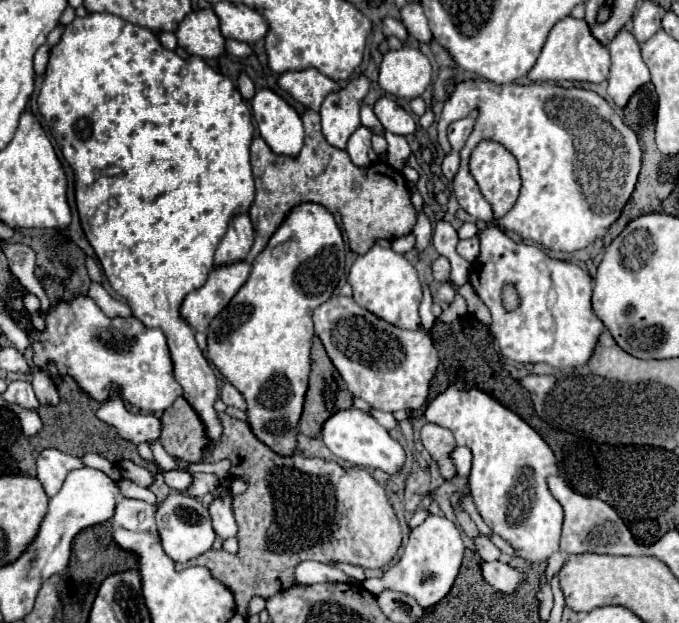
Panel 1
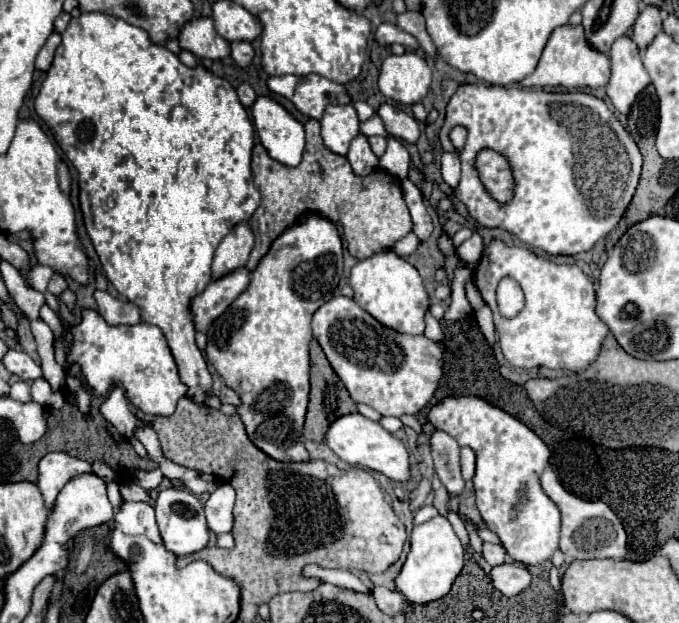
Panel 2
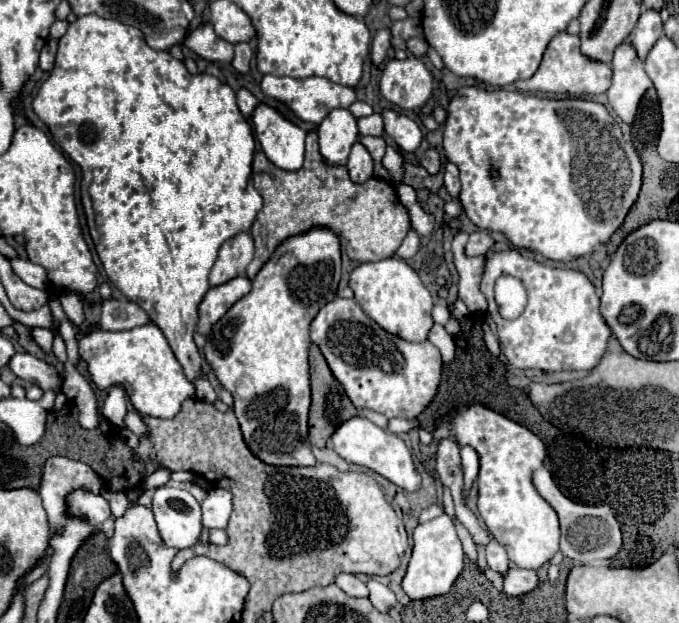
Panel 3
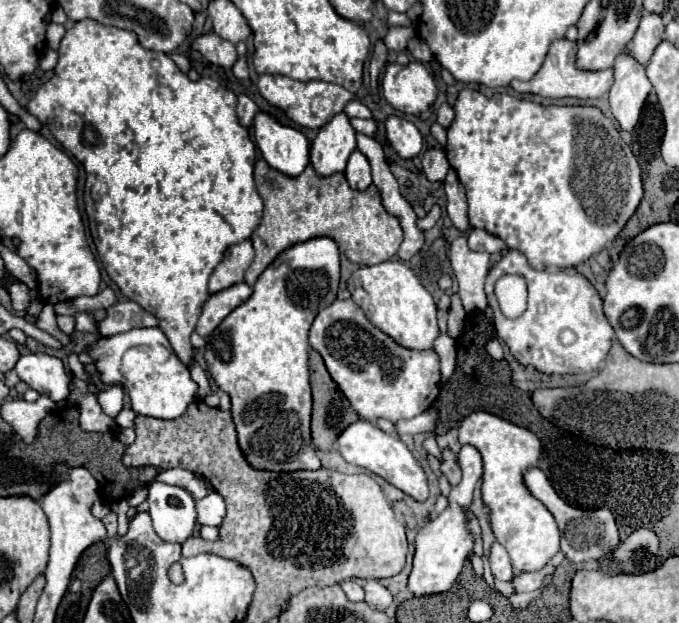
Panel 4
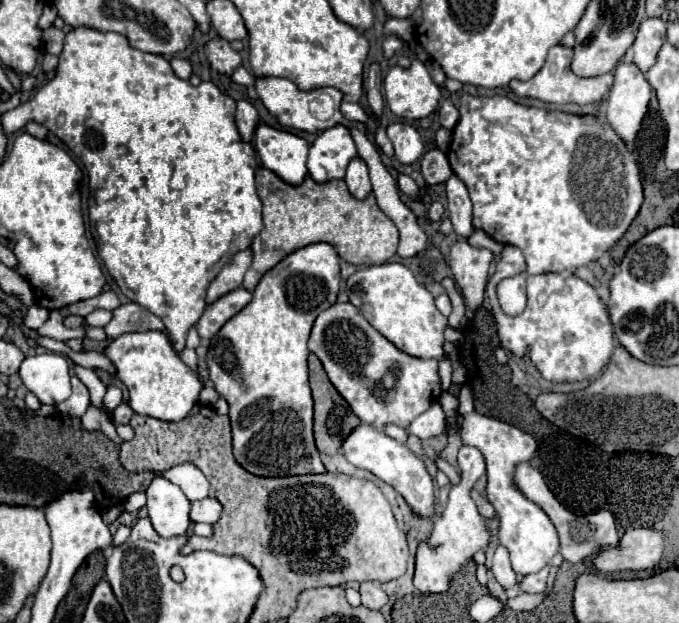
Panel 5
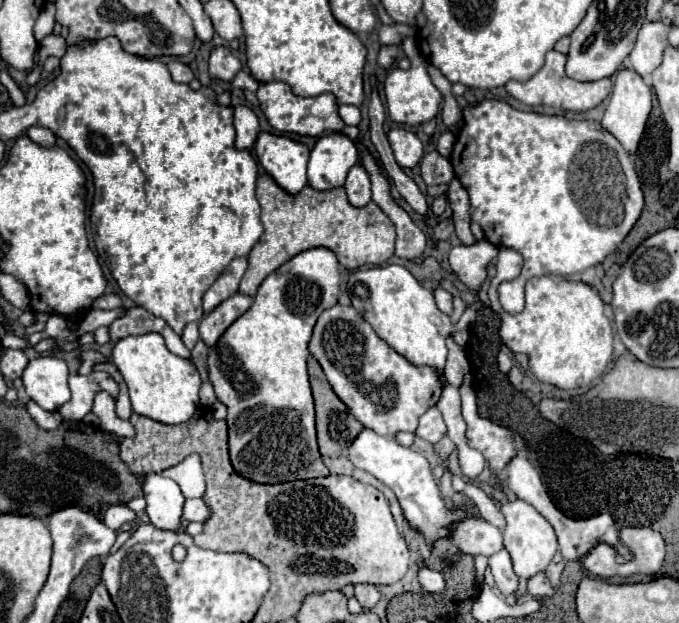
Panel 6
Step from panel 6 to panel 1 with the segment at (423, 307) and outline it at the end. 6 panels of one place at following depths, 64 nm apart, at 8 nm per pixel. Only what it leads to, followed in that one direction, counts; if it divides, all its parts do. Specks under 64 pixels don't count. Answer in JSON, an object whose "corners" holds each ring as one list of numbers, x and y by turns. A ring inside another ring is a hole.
{"corners":[[376,244,370,252,356,258,356,262,350,268,348,282,354,290,354,300,362,308,370,310,374,316,404,330,420,328,418,306,422,302,422,284,416,268,402,254]]}

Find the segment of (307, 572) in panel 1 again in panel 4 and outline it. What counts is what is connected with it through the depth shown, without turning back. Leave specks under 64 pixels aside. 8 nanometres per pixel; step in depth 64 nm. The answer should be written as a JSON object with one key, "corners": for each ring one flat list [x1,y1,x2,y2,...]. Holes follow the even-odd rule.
{"corners":[[354,580,342,582,340,586,342,586,342,588,344,588,344,592,348,594,348,600,350,600,350,602,360,602,360,600,364,598,364,590,362,590,362,586,360,586,360,584,356,584]]}

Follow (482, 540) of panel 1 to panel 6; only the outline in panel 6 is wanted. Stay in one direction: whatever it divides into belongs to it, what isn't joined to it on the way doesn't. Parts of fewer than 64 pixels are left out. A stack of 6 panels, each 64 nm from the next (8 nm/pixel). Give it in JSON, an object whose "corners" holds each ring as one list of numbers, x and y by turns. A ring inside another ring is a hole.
{"corners":[[500,550,498,554,490,556,488,566,492,570,492,576,494,576,498,590,504,596,514,594,518,590,518,576,514,574,512,560,510,560,510,554,506,550]]}

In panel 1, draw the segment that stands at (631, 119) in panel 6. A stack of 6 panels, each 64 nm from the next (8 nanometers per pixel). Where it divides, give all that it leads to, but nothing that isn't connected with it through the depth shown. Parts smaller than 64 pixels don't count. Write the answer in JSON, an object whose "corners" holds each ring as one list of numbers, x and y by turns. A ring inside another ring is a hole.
{"corners":[[620,32,608,46,612,56,608,76,608,96,618,108,624,108,632,94,650,82,650,72,640,56,640,46,630,32]]}

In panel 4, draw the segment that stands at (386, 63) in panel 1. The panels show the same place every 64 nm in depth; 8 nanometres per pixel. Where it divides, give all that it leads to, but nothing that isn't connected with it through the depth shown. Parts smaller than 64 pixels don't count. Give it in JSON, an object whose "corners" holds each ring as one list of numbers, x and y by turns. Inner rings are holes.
{"corners":[[387,64,385,69,382,92,394,110,402,114,422,114,434,104,438,90,432,74,424,64]]}

